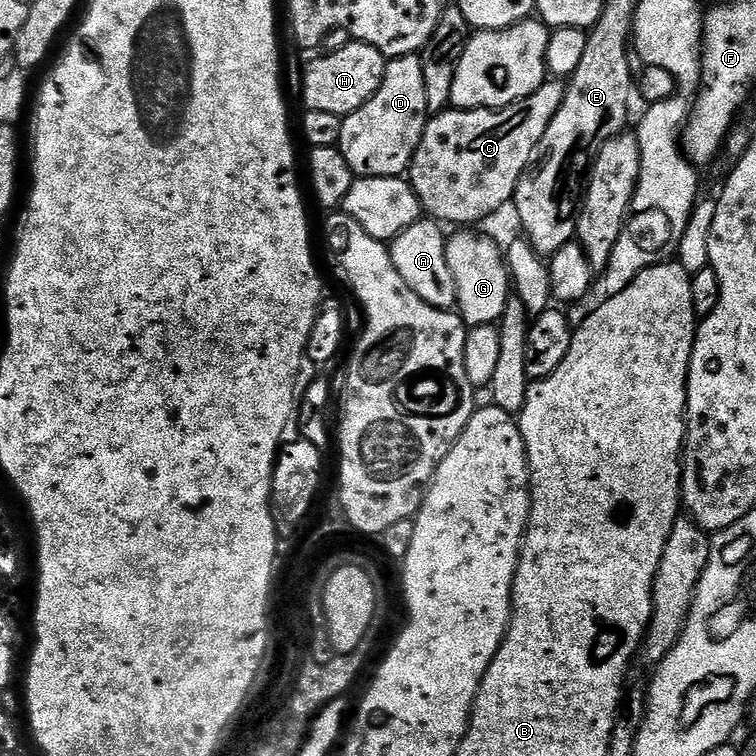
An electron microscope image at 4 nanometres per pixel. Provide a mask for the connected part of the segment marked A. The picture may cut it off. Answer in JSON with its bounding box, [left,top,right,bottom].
[390,218,456,310]

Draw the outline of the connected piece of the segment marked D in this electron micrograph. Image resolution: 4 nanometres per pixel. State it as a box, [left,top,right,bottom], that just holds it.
[339,55,430,177]

